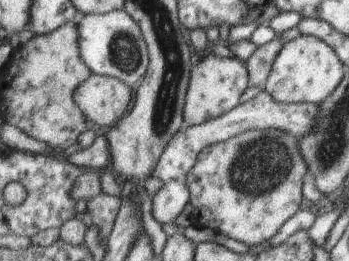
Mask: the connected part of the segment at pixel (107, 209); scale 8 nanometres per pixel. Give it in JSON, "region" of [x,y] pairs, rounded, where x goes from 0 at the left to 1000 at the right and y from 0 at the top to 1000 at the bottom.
{"region":[[[292,736],[252,762],[246,805],[261,828],[264,862],[281,877],[281,923],[292,908],[312,908],[335,824],[350,801],[352,766],[352,747],[304,747]]]}

